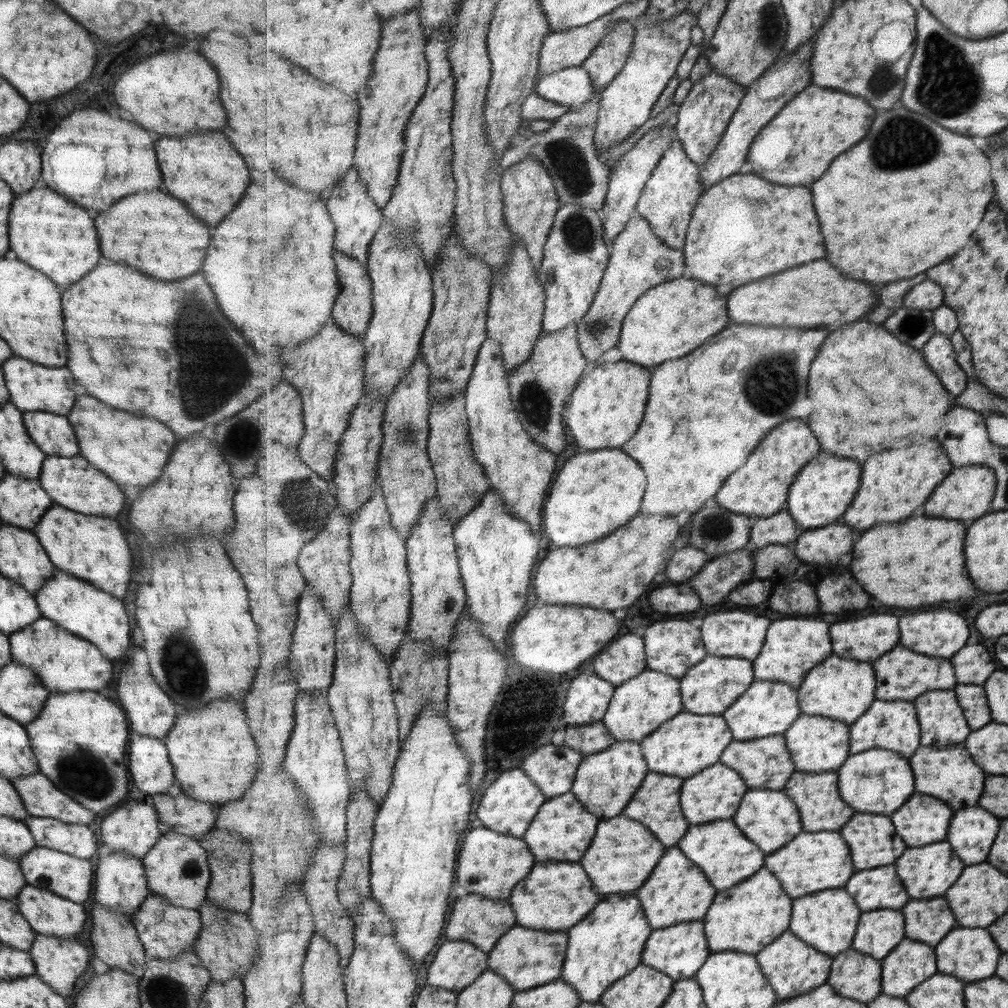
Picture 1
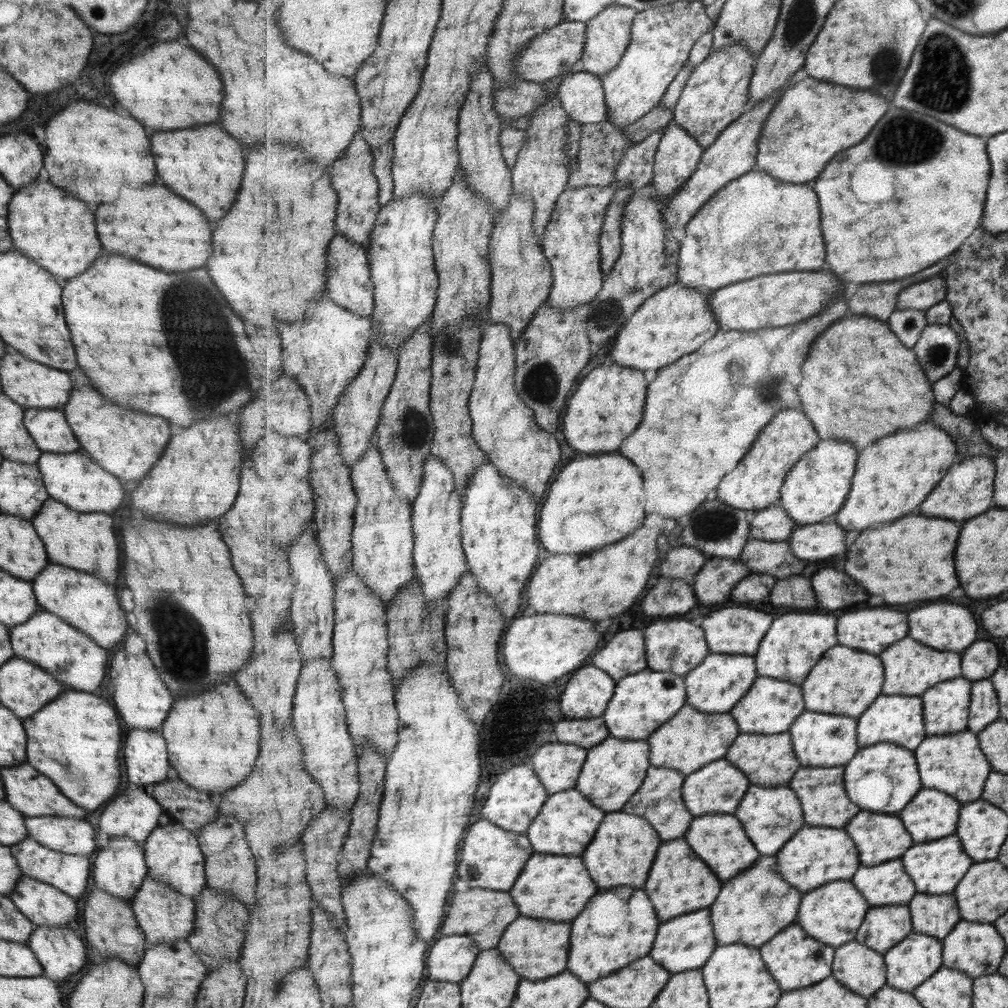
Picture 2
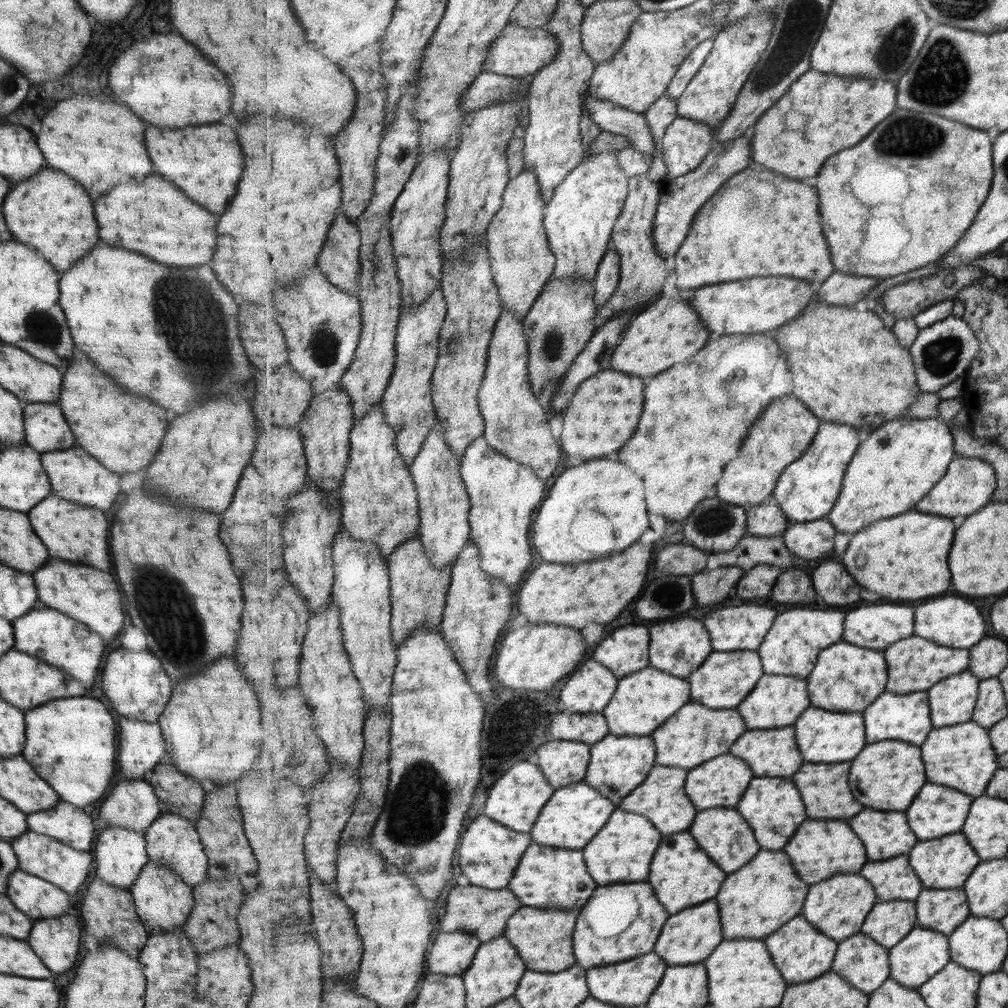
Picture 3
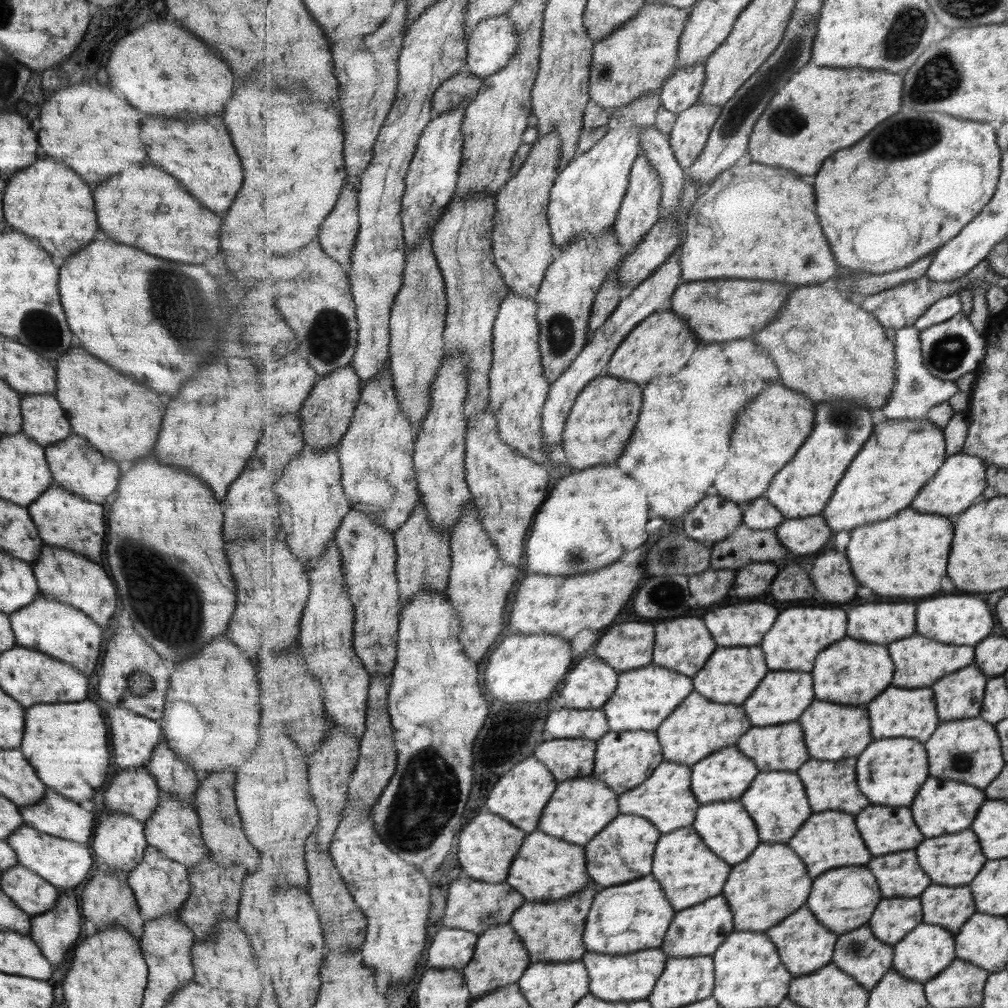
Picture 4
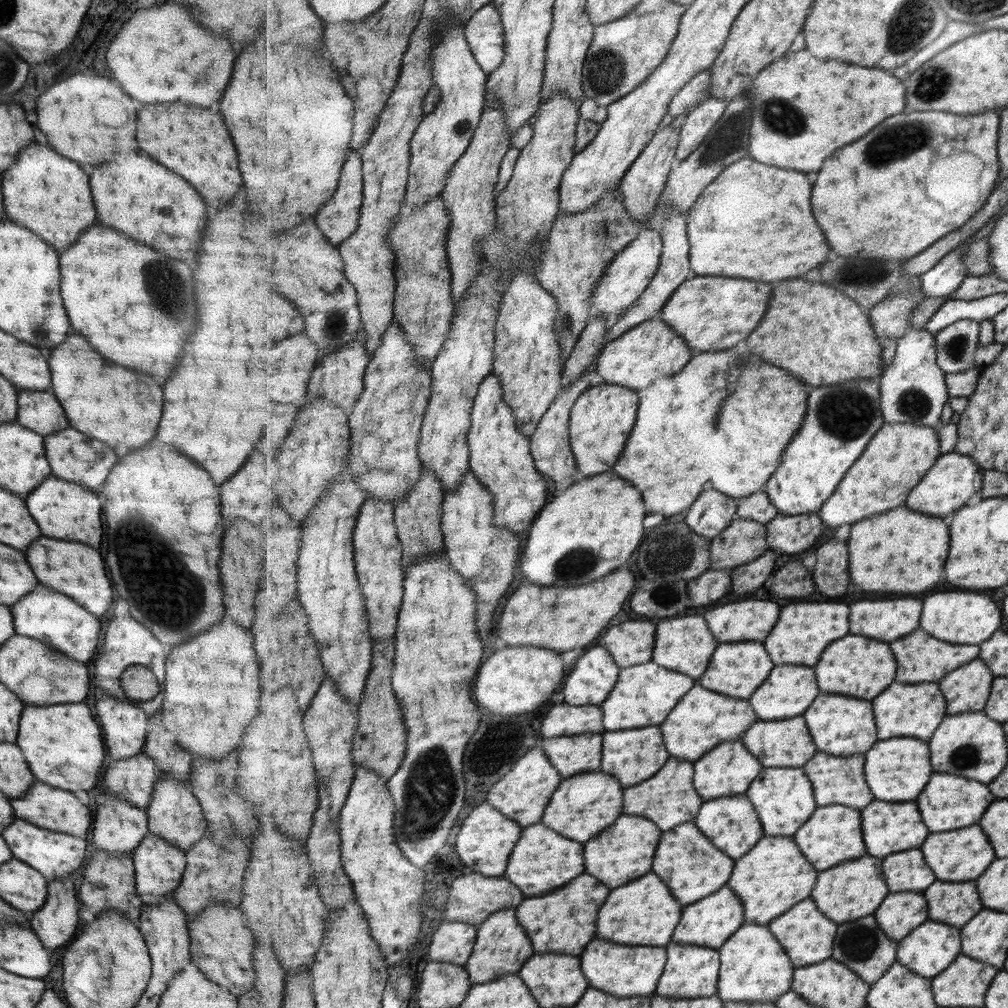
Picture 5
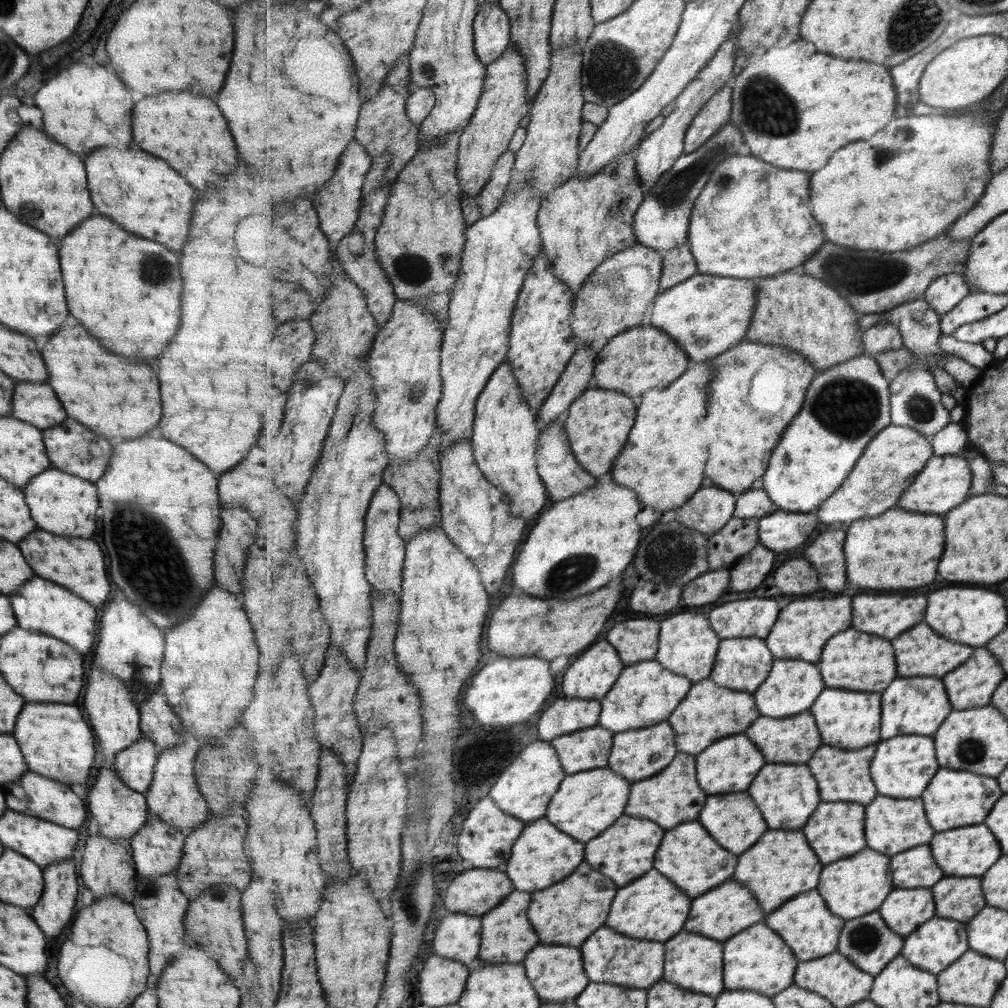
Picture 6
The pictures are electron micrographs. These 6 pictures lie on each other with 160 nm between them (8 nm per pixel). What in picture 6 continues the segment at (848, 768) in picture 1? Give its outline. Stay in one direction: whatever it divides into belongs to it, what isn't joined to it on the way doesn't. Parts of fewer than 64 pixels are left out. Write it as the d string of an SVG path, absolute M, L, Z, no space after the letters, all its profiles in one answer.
M921 735L901 736L901 738L891 738L879 744L879 750L873 758L871 774L873 774L873 782L877 782L877 790L881 790L883 796L893 796L893 798L923 796L929 782L939 770L936 742L933 742L933 738Z

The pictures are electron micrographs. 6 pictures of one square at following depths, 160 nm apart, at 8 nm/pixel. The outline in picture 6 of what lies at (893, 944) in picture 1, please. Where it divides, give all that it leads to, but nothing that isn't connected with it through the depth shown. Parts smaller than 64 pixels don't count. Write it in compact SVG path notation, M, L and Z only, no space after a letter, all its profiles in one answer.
M931 888L893 890L878 911L891 930L906 938L936 915L935 896Z

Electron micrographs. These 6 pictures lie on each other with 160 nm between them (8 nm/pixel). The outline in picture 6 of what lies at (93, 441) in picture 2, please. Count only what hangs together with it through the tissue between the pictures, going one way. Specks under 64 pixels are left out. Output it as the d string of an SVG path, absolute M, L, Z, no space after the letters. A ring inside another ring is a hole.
M81 326L61 328L41 350L47 366L49 386L65 408L67 416L91 432L109 438L133 440L145 436L161 418L159 382L147 364L131 364L107 354ZM93 364L93 366L91 366ZM105 364L105 366L103 366ZM119 380L119 388L117 386Z

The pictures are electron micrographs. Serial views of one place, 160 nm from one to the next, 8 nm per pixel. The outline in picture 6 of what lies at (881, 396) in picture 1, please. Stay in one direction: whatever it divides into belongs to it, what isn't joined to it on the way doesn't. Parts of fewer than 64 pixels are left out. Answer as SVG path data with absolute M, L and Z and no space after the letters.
M793 272L777 274L773 278L763 280L761 284L761 294L757 300L757 318L753 318L753 326L749 328L749 340L790 348L795 352L800 352L818 372L829 370L865 354L862 342L863 333L858 323L859 316L860 313L857 313L857 310L838 290L829 288L819 278L807 276L807 274L799 276Z

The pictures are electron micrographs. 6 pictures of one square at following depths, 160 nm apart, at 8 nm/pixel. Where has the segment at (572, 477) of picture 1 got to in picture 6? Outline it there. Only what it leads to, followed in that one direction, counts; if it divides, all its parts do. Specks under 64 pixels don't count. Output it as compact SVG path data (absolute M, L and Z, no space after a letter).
M599 482L569 500L554 501L552 506L551 510L548 509L537 518L517 562L514 562L515 584L521 586L521 590L537 598L571 600L575 596L589 594L601 586L607 586L611 578L621 576L625 568L633 562L643 536L641 526L637 524L637 514L643 510L643 504L631 488L623 488L615 482Z

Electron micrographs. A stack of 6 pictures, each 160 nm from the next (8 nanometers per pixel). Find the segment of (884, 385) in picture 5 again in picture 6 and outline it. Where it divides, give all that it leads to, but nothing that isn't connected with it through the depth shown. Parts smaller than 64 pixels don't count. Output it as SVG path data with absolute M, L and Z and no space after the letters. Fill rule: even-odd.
M943 334L939 340L940 350L959 356L973 364L976 368L991 370L996 358L986 350L981 343L961 342L954 335L947 336ZM912 355L917 361L905 368L891 381L892 392L892 424L897 426L910 426L921 431L925 436L932 438L939 434L945 426L951 423L949 411L941 404L941 394L937 390L933 372L930 366L937 366L937 360L933 355Z

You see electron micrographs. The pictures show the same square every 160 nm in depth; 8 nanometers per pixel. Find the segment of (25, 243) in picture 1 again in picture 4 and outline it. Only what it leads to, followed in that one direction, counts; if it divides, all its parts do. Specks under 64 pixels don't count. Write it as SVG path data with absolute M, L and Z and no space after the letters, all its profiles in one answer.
M49 158L37 160L25 170L13 174L5 184L2 196L5 222L13 230L35 238L37 244L53 258L55 266L61 266L63 258L87 246L97 232L91 192L69 168L57 166Z

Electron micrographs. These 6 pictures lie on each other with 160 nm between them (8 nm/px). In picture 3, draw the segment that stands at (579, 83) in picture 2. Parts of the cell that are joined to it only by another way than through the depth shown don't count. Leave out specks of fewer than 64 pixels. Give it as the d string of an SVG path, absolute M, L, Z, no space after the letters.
M591 90L586 96L584 108L602 131L622 134L637 150L655 154L655 139L645 113L639 114L614 102L601 100Z

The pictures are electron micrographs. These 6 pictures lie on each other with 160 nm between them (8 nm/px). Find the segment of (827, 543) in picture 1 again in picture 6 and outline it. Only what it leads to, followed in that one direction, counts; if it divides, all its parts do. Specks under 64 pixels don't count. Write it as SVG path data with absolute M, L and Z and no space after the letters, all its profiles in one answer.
M778 508L773 514L760 518L759 524L760 542L778 553L801 548L815 528L819 528L819 518L817 514Z

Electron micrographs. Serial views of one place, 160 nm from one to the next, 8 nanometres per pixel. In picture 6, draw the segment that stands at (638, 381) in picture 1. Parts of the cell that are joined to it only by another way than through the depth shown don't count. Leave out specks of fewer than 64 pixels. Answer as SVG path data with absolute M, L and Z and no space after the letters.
M587 389L581 398L577 398L577 402L573 402L570 406L568 414L569 420L565 424L567 434L570 438L571 450L575 452L577 460L581 462L581 466L591 472L593 476L603 476L607 472L611 472L615 458L619 456L619 452L623 450L629 432L635 424L635 416L637 416L637 406L633 404L633 400L617 390Z

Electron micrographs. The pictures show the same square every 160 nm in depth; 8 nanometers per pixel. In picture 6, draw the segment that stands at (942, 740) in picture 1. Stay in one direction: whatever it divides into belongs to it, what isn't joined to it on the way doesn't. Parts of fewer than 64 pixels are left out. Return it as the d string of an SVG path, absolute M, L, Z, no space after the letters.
M986 646L976 647L974 654L975 660L971 658L961 670L945 676L949 698L957 710L992 704L997 687L1007 677L999 659Z

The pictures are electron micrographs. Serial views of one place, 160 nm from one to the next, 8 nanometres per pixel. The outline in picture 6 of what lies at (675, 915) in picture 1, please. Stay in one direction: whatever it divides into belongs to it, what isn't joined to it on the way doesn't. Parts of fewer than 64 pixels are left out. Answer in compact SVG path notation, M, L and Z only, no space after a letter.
M687 822L677 826L677 830L667 832L665 842L657 852L655 868L661 870L661 874L665 874L667 878L673 878L673 882L677 882L677 886L681 886L685 894L689 894L691 898L697 898L713 890L715 886L727 882L729 878L733 878L737 860L739 856L719 846L699 822Z

